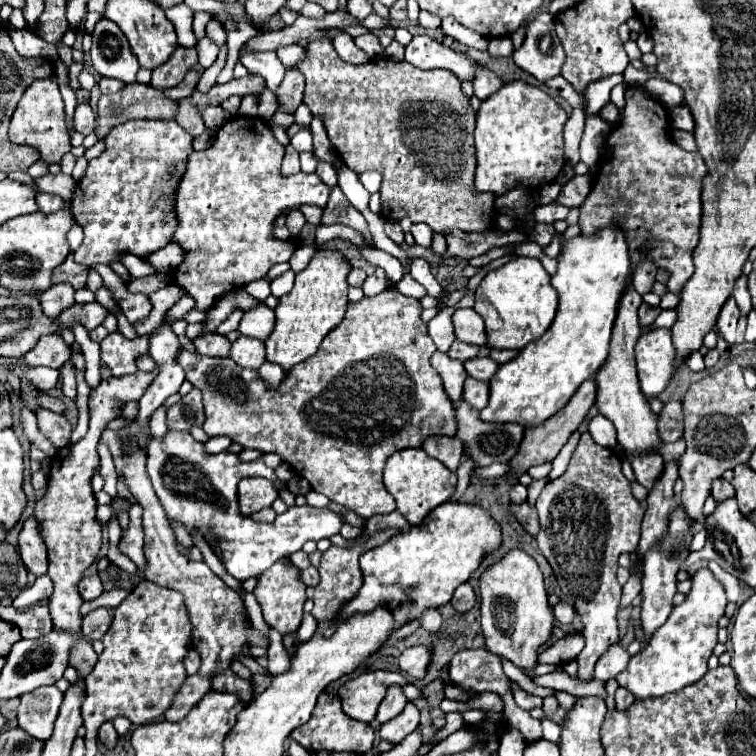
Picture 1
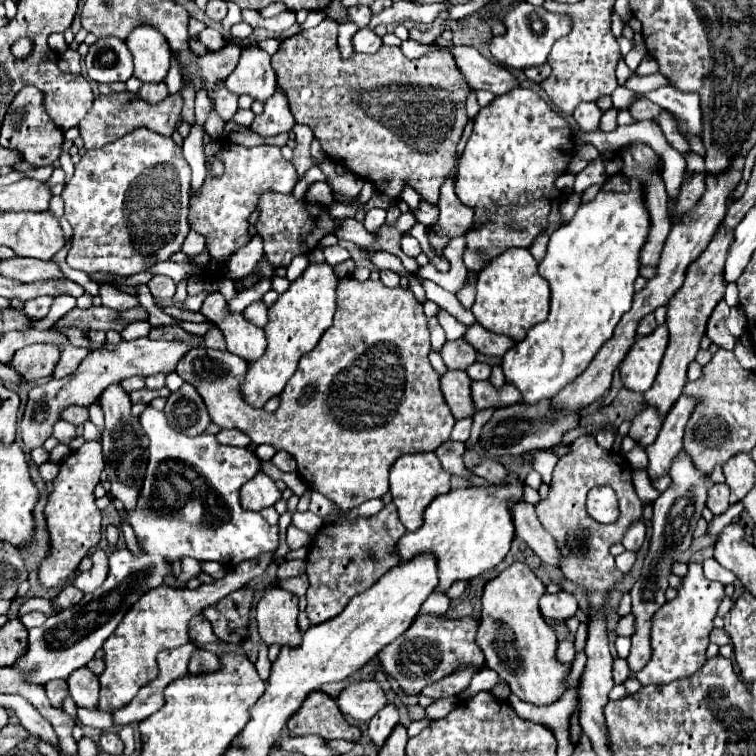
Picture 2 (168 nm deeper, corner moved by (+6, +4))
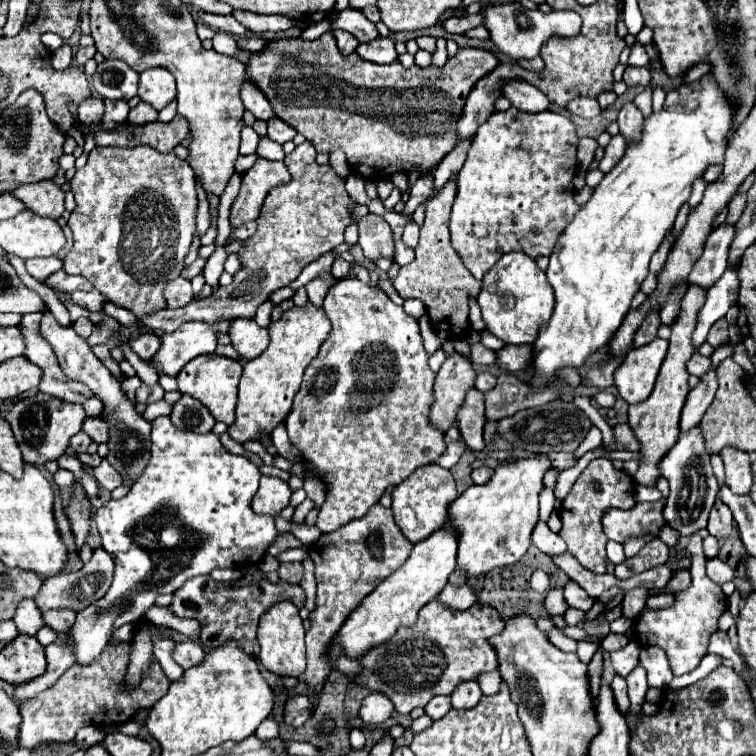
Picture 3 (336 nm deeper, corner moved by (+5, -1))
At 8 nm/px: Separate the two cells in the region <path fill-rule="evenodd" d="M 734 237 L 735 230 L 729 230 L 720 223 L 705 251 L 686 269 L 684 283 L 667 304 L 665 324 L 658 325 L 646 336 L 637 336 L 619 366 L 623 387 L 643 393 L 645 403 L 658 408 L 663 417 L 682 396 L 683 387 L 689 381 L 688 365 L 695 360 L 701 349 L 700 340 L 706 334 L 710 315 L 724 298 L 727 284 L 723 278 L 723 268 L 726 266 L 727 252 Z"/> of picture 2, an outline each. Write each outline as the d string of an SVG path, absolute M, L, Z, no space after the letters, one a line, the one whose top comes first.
M720 223L705 251L702 251L701 255L686 269L684 283L667 304L665 325L668 326L669 342L657 378L649 391L645 391L643 394L645 403L658 408L658 412L663 417L670 411L674 402L682 396L683 387L689 381L687 377L688 365L695 360L701 349L700 340L706 334L710 315L718 302L724 298L727 284L723 278L723 268L726 266L727 252L734 237L735 230L729 230L723 226L723 223Z
M658 325L652 333L635 338L619 366L624 388L645 393L657 378L663 355L669 342L668 326Z

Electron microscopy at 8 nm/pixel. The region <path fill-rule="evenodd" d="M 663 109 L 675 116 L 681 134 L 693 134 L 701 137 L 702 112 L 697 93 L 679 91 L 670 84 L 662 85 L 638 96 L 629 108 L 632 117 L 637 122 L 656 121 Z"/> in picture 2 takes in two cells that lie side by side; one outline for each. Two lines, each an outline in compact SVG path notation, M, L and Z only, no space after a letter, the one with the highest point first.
M662 85L650 92L644 92L643 99L649 99L672 113L678 122L681 134L693 134L701 137L702 112L699 95L694 92L679 91L672 85Z
M638 96L632 105L630 105L630 113L635 121L655 120L660 112L662 112L662 106L658 106L657 103L649 101L649 99L643 99Z

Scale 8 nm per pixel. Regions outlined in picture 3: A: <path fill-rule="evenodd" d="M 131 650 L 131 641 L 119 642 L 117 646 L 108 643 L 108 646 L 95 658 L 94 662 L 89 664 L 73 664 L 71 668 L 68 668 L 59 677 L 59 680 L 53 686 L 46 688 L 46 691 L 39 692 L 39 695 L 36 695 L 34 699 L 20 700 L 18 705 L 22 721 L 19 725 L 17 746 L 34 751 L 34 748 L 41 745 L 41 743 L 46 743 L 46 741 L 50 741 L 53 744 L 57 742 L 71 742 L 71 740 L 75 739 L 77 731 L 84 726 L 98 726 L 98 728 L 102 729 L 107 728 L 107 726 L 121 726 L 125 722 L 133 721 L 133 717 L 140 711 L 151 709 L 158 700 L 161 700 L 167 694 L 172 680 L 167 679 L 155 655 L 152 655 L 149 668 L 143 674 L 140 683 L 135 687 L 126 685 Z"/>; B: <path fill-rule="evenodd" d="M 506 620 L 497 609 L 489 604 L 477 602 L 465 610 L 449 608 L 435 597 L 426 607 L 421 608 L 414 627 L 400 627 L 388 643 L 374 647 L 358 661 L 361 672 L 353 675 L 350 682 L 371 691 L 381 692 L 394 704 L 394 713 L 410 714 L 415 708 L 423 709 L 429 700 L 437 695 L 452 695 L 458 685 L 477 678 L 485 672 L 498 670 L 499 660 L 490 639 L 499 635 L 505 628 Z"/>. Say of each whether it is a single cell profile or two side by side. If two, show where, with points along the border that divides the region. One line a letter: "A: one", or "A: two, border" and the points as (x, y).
A: one
B: one

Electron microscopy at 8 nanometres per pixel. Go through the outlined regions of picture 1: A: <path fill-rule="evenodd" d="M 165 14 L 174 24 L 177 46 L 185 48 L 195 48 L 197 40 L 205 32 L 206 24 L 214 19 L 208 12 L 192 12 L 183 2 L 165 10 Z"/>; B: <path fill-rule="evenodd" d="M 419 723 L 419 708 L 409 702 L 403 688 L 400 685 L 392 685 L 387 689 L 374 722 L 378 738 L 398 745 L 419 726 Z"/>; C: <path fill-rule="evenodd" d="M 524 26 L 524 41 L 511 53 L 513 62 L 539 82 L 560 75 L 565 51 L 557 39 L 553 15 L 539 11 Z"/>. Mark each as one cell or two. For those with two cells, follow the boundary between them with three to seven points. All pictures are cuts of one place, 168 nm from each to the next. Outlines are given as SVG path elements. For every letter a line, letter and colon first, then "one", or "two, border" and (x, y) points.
A: two, border (193, 12), (192, 32), (197, 39)
B: two, border (409, 702), (394, 718), (377, 727)
C: one

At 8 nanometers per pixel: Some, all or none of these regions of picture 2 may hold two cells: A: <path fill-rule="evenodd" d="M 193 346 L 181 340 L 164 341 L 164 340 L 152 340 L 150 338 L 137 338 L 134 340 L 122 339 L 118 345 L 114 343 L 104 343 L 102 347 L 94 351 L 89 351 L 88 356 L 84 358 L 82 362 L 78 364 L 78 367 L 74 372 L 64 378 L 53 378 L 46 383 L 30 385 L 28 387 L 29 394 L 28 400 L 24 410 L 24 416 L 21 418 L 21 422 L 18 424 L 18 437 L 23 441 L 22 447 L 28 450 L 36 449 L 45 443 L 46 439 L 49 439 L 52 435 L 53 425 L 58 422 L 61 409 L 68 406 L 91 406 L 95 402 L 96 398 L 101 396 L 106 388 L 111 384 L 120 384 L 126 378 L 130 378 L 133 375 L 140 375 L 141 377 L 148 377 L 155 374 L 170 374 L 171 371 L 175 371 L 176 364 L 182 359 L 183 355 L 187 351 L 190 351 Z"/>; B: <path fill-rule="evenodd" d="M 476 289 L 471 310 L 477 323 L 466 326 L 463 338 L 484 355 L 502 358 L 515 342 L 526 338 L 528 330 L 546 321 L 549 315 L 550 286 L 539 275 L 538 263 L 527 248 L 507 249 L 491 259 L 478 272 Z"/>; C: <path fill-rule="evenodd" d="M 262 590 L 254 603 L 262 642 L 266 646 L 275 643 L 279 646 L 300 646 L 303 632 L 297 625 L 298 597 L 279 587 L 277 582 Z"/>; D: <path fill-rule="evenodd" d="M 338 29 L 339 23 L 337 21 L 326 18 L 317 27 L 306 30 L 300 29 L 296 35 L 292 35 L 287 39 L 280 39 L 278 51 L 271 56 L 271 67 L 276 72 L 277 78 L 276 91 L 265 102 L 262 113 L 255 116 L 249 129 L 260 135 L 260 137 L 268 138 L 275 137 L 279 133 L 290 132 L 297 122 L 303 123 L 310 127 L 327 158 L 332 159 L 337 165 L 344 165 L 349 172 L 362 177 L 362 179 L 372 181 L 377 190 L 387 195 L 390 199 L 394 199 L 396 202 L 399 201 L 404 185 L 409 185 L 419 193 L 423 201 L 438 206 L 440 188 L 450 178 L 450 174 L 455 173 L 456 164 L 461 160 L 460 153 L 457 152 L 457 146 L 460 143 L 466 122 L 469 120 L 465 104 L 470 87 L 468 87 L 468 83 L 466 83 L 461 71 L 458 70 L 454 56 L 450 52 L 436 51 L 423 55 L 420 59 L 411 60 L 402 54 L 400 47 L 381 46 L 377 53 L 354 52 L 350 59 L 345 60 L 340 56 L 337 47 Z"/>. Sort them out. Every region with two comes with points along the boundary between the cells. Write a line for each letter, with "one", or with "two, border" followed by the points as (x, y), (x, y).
A: one
B: two, border (477, 323), (492, 332), (505, 334), (515, 341)
C: one
D: two, border (277, 88), (280, 87), (285, 93), (291, 115), (297, 121)

